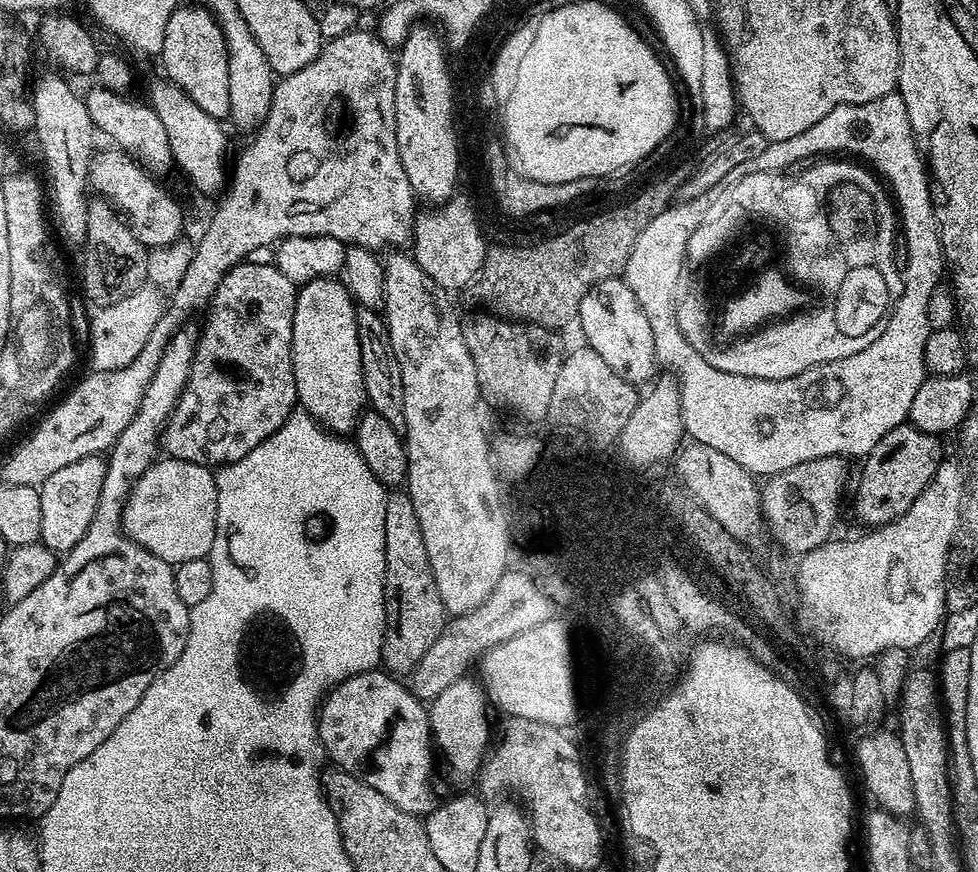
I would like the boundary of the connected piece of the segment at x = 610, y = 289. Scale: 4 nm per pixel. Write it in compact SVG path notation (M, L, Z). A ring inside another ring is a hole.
M623 279L598 282L592 287L590 295L580 307L579 324L587 346L597 351L614 374L620 375L626 382L635 386L647 385L657 375L654 330L650 330L646 310L642 310L638 298L634 298L634 290L630 290Z

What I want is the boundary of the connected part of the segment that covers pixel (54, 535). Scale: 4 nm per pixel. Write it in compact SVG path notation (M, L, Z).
M97 454L78 458L78 462L70 462L70 466L62 466L62 470L54 470L54 474L50 474L50 478L46 478L44 483L39 485L42 502L40 540L44 547L56 554L67 554L84 537L98 510L102 482L107 473L105 457Z

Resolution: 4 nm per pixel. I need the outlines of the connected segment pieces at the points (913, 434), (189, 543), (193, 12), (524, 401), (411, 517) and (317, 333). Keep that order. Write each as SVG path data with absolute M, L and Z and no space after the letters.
M905 422L890 430L890 434L886 434L886 438L882 438L882 442L863 457L864 469L856 484L856 516L862 523L868 524L864 526L888 524L910 510L914 498L926 490L938 470L942 459L940 444L937 437Z
M169 456L153 461L152 465L135 477L124 503L121 527L136 544L150 550L167 564L205 559L212 551L217 522L217 484L215 473L207 465L186 462Z
M188 4L172 11L170 22L166 22L166 38L162 38L158 60L164 63L163 75L178 85L190 102L206 110L210 118L224 122L231 117L228 51L220 23L207 8Z
M496 314L490 316L472 316L463 321L466 350L470 350L470 358L474 358L474 374L478 378L480 395L483 403L492 408L501 408L528 424L536 424L549 419L550 398L554 391L554 382L562 369L566 347L560 341L559 331L546 328L540 324L513 322Z
M392 490L385 495L386 502L386 570L384 571L384 605L386 630L382 646L382 664L391 675L407 677L422 662L426 650L434 646L446 623L444 603L426 558L426 542L422 539L422 526L414 514L414 502L407 491Z
M330 276L301 284L296 293L292 331L296 399L303 411L333 434L351 433L366 408L357 311L347 284Z

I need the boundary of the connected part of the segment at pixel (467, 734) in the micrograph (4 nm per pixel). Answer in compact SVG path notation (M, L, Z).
M457 678L452 683L450 697L452 704L436 702L428 708L428 725L432 728L432 743L444 755L444 760L456 772L481 771L490 752L488 735L492 728L488 725L490 701L484 694L483 687L475 679Z

